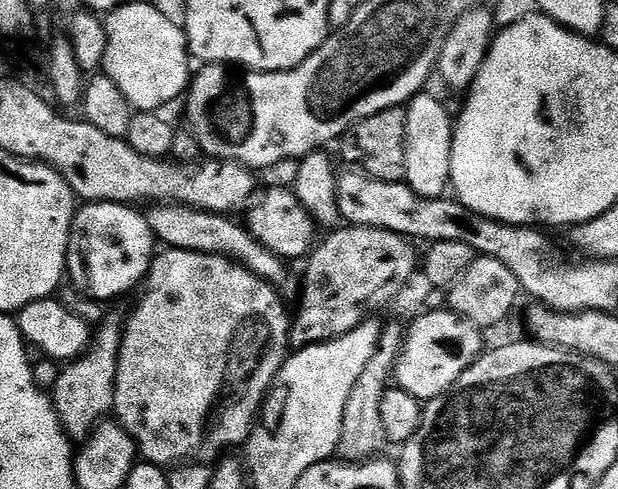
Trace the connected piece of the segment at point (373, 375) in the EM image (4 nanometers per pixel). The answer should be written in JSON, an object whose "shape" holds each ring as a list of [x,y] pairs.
{"shape":[[[386,325],[383,328],[378,349],[372,351],[372,359],[360,371],[360,379],[356,379],[356,387],[352,387],[352,395],[348,395],[348,403],[344,403],[344,421],[340,423],[340,439],[338,440],[337,456],[343,461],[357,463],[371,460],[381,445],[387,444],[384,425],[380,423],[380,399],[386,388],[391,384],[394,365],[402,350],[404,336],[403,326]]]}

